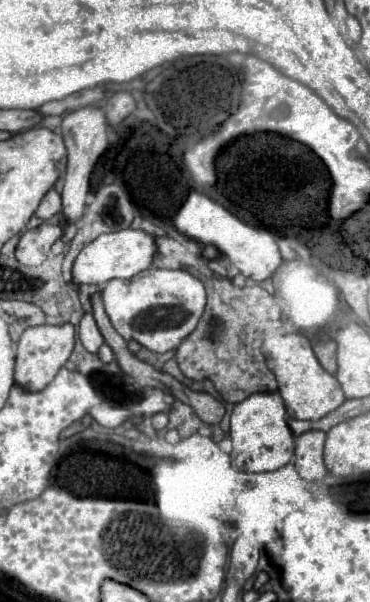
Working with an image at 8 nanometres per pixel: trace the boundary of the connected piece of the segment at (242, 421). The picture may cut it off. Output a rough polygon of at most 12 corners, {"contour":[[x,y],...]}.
{"contour":[[258,392],[230,418],[232,464],[270,472],[294,456],[278,392]]}

